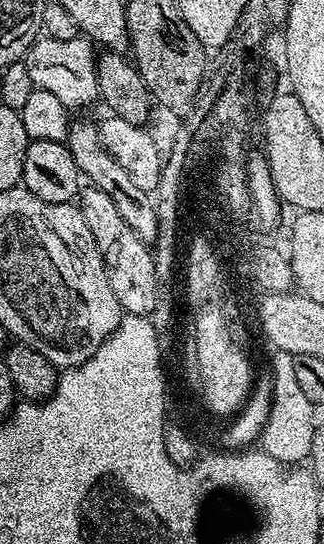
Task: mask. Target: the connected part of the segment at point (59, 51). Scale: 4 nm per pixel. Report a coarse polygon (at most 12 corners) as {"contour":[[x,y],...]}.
{"contour":[[37,36],[22,60],[69,110],[97,100],[93,42]]}

